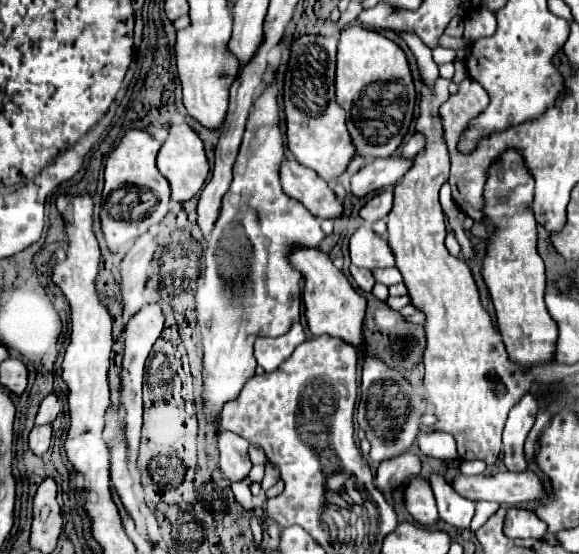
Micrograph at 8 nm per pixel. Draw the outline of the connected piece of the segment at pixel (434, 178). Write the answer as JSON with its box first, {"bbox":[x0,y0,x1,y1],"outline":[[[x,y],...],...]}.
{"bbox":[387,79,541,465],"outline":[[[437,79],[437,83],[435,83],[435,89],[427,89],[427,87],[423,87],[423,91],[421,91],[421,115],[419,115],[419,119],[417,119],[417,131],[419,133],[423,133],[425,137],[427,137],[427,147],[425,147],[425,151],[421,153],[421,155],[417,155],[415,157],[415,165],[405,173],[405,177],[395,185],[395,203],[393,203],[393,209],[391,209],[391,213],[389,213],[389,217],[387,217],[387,227],[389,227],[389,245],[391,245],[391,249],[393,249],[393,255],[395,255],[395,261],[397,261],[397,269],[401,271],[401,275],[403,275],[403,279],[405,279],[405,287],[407,287],[407,291],[409,291],[409,297],[411,297],[411,303],[413,303],[413,307],[417,307],[423,315],[425,315],[425,339],[427,339],[427,347],[425,347],[425,395],[423,395],[423,399],[427,401],[427,403],[433,403],[435,405],[435,415],[437,415],[437,423],[433,425],[433,427],[423,427],[423,429],[441,429],[441,431],[447,431],[447,433],[451,433],[453,437],[455,437],[455,441],[457,441],[457,449],[459,449],[459,455],[461,455],[461,459],[481,459],[481,461],[485,461],[487,465],[493,465],[497,459],[499,459],[499,455],[501,455],[502,451],[502,433],[503,427],[505,427],[505,421],[507,421],[507,413],[511,411],[511,407],[515,405],[515,403],[519,403],[519,399],[533,387],[533,383],[535,383],[535,379],[541,383],[541,377],[537,375],[537,371],[539,371],[539,367],[535,369],[535,371],[529,371],[529,375],[525,375],[519,367],[515,367],[511,361],[509,361],[509,357],[507,357],[507,351],[505,351],[505,345],[503,345],[503,341],[501,341],[501,335],[499,335],[499,331],[497,331],[497,327],[495,327],[495,323],[493,323],[493,319],[491,319],[491,315],[483,309],[483,305],[481,305],[481,297],[479,297],[479,291],[477,291],[477,285],[475,285],[475,279],[473,279],[473,275],[471,275],[471,269],[469,269],[469,265],[465,263],[465,261],[461,261],[459,257],[453,257],[449,251],[447,251],[447,247],[445,247],[445,215],[443,215],[443,209],[441,209],[441,203],[439,203],[439,189],[441,189],[441,185],[447,181],[447,177],[449,177],[449,155],[447,155],[447,147],[445,147],[445,143],[443,143],[443,129],[441,129],[441,119],[439,119],[439,105],[449,97],[449,79]]]}

